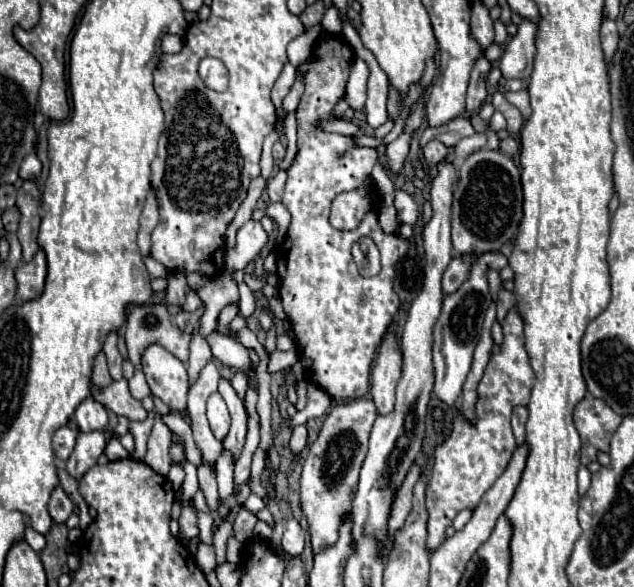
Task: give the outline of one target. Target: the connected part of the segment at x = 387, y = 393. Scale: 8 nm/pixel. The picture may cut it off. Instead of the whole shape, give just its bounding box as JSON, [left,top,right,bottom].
[371,331,403,415]

